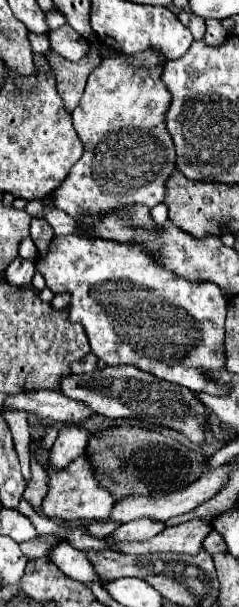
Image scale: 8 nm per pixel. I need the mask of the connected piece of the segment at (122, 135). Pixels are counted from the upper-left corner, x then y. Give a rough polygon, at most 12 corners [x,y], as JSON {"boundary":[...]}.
{"boundary":[[157,48],[103,56],[51,196],[81,218],[165,200],[177,166]]}

